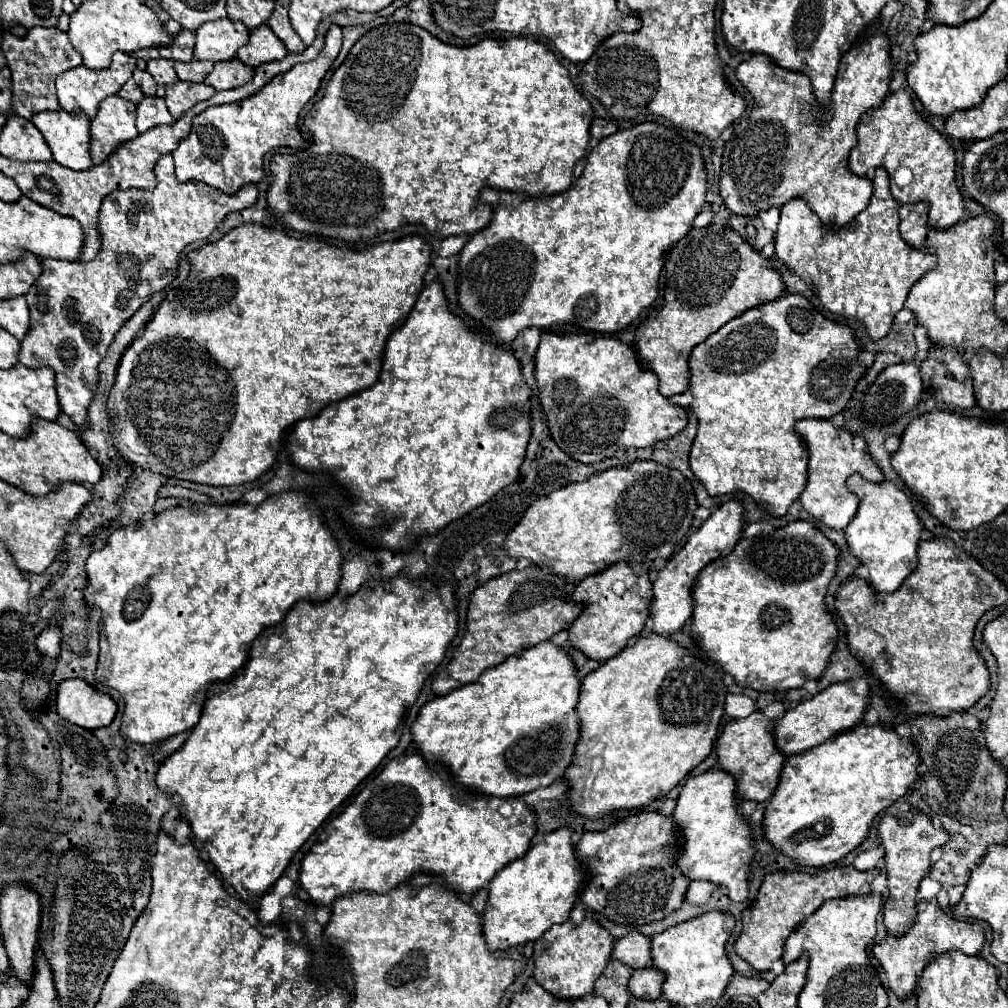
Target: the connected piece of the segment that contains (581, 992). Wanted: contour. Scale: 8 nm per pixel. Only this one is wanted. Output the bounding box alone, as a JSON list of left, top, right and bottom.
[533,918,615,1000]

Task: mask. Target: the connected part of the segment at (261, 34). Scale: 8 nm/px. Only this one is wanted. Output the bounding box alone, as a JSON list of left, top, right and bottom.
[237,26,287,68]

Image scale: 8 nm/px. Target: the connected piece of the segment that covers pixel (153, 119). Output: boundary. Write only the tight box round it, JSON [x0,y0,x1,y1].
[137,98,173,132]

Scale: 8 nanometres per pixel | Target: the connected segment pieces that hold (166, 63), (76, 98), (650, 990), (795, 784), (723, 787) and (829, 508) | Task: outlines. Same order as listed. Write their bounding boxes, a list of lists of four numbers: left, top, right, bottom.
[[147,60,177,84],[57,52,135,118],[629,968,665,1000],[763,722,919,868],[673,768,757,902],[795,418,885,530]]

